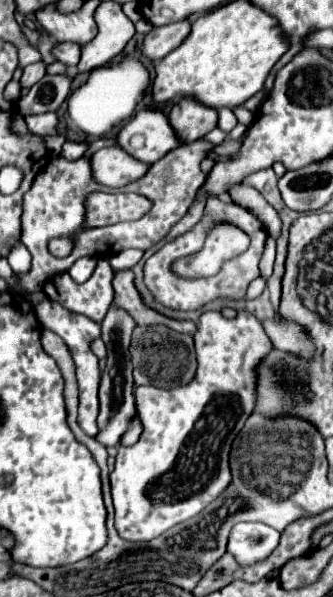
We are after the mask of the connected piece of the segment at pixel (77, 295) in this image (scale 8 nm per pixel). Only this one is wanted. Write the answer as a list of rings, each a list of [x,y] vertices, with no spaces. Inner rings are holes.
[[[100,259],[94,275],[78,285],[70,279],[68,273],[58,273],[44,285],[46,295],[60,303],[62,307],[68,307],[70,311],[88,315],[94,321],[102,321],[108,313],[108,307],[112,303],[112,267],[108,259]]]

